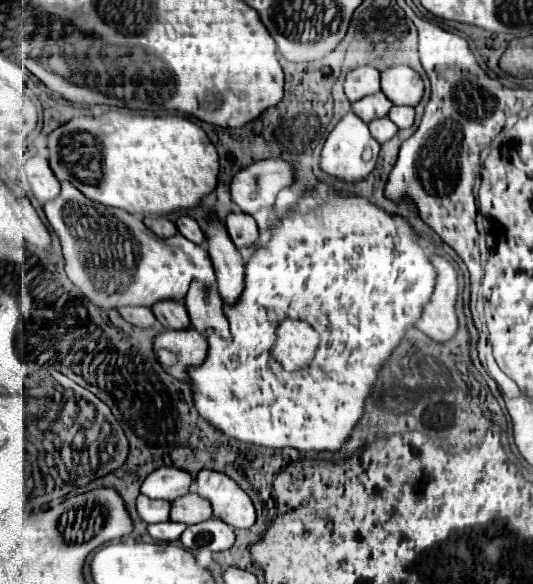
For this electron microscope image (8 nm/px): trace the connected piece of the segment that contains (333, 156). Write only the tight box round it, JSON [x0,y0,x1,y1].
[321,112,381,182]

